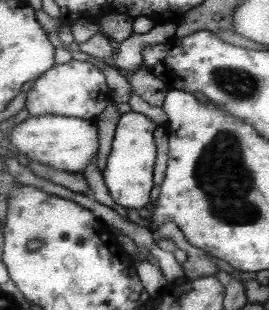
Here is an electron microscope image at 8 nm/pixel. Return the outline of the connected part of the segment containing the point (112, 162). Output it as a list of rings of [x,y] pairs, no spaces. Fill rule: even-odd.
[[[123,113],[119,117],[115,137],[111,143],[111,151],[105,159],[105,167],[101,171],[103,185],[107,187],[109,197],[125,207],[125,211],[135,209],[139,213],[149,203],[149,189],[151,185],[151,173],[153,173],[153,161],[155,161],[155,145],[153,145],[153,129],[157,125],[147,119],[141,113]]]

